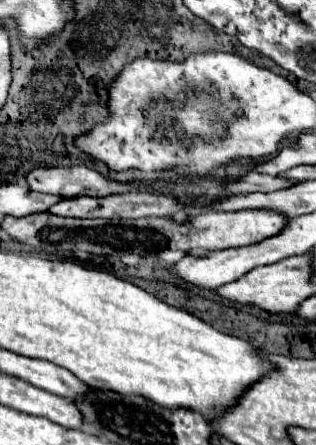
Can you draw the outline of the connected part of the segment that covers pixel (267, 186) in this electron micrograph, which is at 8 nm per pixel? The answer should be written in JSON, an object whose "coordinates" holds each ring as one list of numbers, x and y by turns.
{"coordinates":[[250,172,242,180,236,180,232,184,226,184,230,194,248,194,248,192,276,192,282,188,296,186,298,182,286,180,282,176,268,176,268,174,258,174]]}

